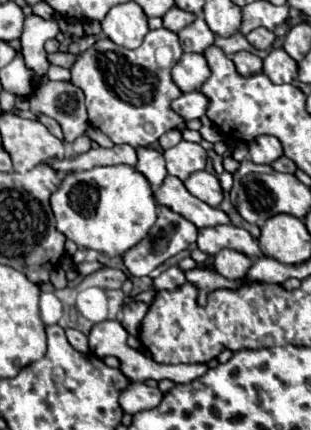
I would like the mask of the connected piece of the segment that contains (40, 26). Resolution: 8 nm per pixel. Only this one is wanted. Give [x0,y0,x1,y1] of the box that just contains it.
[21,16,59,90]

